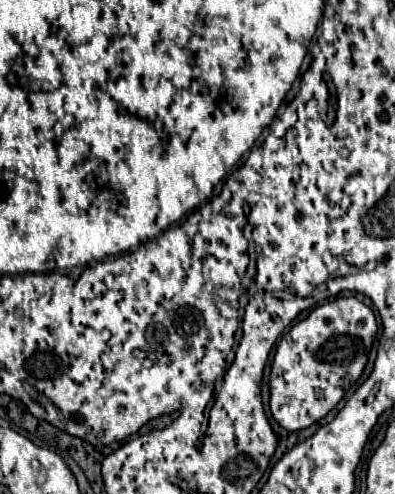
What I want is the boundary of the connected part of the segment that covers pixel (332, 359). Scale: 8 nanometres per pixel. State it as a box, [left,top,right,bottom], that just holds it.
[270,297,378,431]

